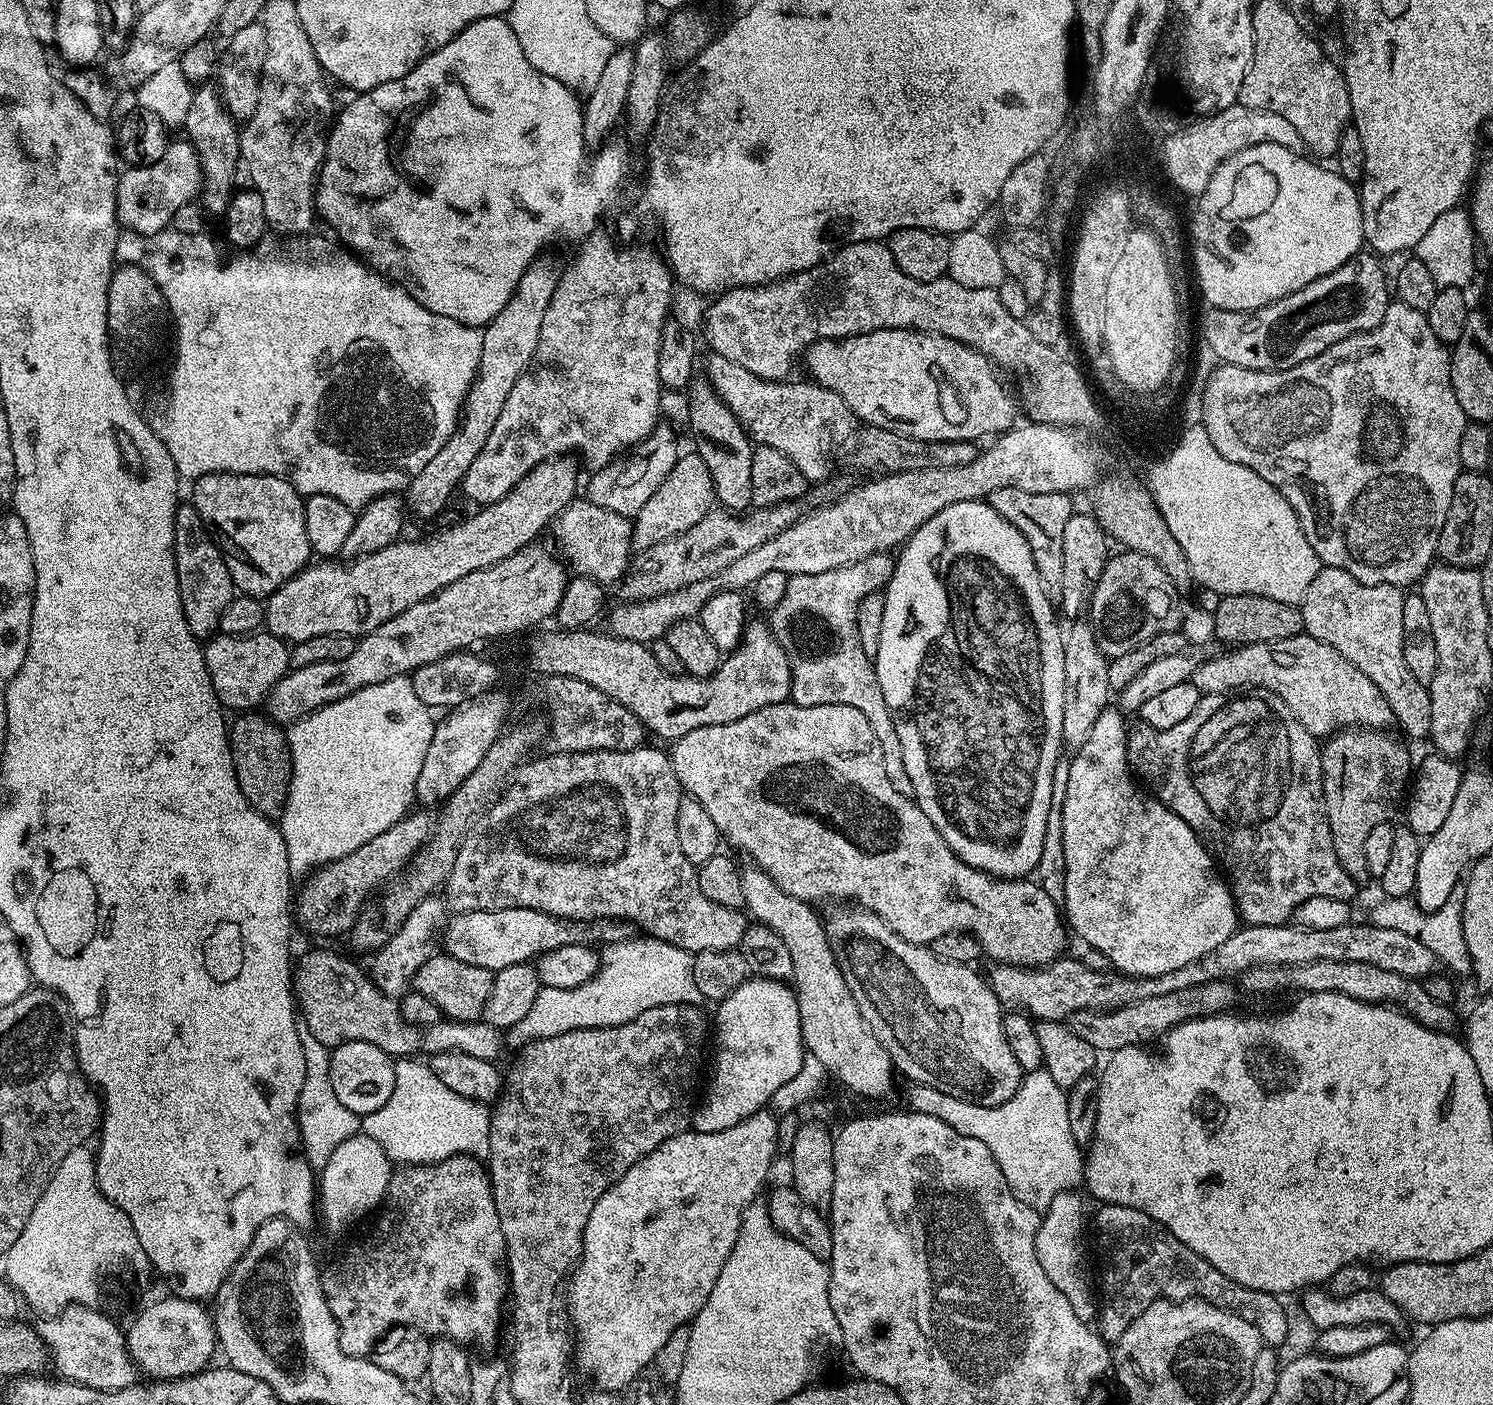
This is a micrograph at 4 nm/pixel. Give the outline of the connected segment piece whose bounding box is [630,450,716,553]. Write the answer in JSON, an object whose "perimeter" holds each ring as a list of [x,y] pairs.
{"perimeter":[[[689,450],[688,453],[677,455],[674,462],[674,470],[666,474],[662,486],[650,494],[646,506],[638,510],[638,514],[632,520],[631,547],[637,553],[645,552],[648,548],[658,546],[658,542],[666,542],[686,530],[690,526],[698,526],[702,518],[713,511],[716,492],[712,489],[712,479],[706,466],[702,462],[699,452]]]}

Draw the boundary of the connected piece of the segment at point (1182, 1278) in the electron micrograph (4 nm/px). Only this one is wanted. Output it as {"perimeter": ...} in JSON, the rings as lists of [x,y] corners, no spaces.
{"perimeter":[[[1100,1204],[1094,1212],[1094,1232],[1097,1232],[1096,1244],[1100,1247],[1100,1276],[1098,1272],[1098,1331],[1105,1342],[1115,1342],[1126,1334],[1126,1329],[1146,1306],[1155,1300],[1205,1300],[1219,1308],[1238,1314],[1238,1318],[1246,1318],[1254,1330],[1258,1330],[1261,1341],[1268,1346],[1280,1346],[1288,1336],[1288,1312],[1279,1295],[1274,1292],[1263,1292],[1235,1284],[1222,1270],[1210,1266],[1206,1258],[1194,1254],[1170,1230],[1166,1230],[1150,1214],[1142,1214],[1142,1210],[1134,1210],[1130,1206],[1117,1204]]]}

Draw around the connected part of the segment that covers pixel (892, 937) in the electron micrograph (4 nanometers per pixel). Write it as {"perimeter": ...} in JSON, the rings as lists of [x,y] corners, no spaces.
{"perimeter":[[[840,906],[837,912],[829,914],[823,921],[824,933],[828,936],[828,941],[832,947],[834,958],[844,975],[846,986],[858,1004],[858,1010],[862,1018],[870,1026],[874,1038],[882,1042],[886,1054],[890,1054],[893,1069],[904,1076],[909,1076],[912,1084],[925,1084],[934,1086],[934,1090],[942,1090],[942,1094],[954,1094],[954,1098],[962,1098],[966,1102],[974,1102],[978,1106],[998,1106],[1010,1098],[1020,1088],[1020,1081],[1024,1079],[1026,1073],[1018,1066],[1018,1058],[1010,1051],[1010,1046],[1006,1043],[1006,1036],[1002,1034],[1002,1022],[1004,1021],[1005,1009],[996,993],[992,991],[989,983],[979,976],[975,967],[966,964],[955,964],[954,962],[942,962],[942,958],[934,958],[931,947],[922,944],[911,944],[906,938],[902,938],[889,924],[885,924],[882,918],[875,916],[873,912],[866,912],[859,906]]]}

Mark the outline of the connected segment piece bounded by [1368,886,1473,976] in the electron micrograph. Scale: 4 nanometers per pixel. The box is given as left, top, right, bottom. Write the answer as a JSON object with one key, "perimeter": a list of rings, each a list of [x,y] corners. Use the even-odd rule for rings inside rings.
{"perimeter":[[[1458,886],[1455,891],[1444,901],[1442,915],[1444,915],[1444,922],[1436,923],[1436,916],[1422,912],[1419,905],[1413,899],[1404,897],[1402,899],[1394,899],[1387,897],[1382,900],[1382,903],[1376,905],[1368,916],[1368,922],[1372,925],[1381,926],[1383,929],[1401,930],[1402,933],[1408,934],[1411,937],[1416,937],[1424,946],[1433,950],[1437,959],[1444,965],[1460,973],[1471,975],[1472,960],[1466,951],[1465,936],[1462,930],[1462,914],[1464,902],[1463,887]]]}

